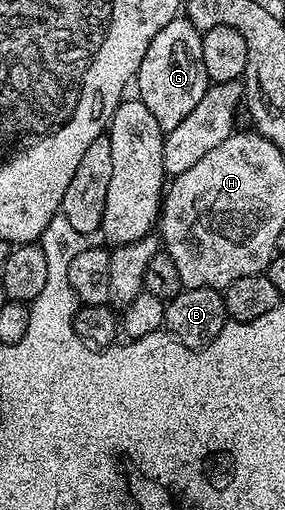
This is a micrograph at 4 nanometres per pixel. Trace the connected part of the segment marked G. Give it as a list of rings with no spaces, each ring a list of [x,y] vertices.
[[[187,17],[170,20],[150,41],[146,57],[142,57],[142,65],[136,70],[134,87],[140,90],[140,102],[154,113],[154,121],[167,133],[202,101],[209,86],[206,64],[202,62],[202,32]]]

